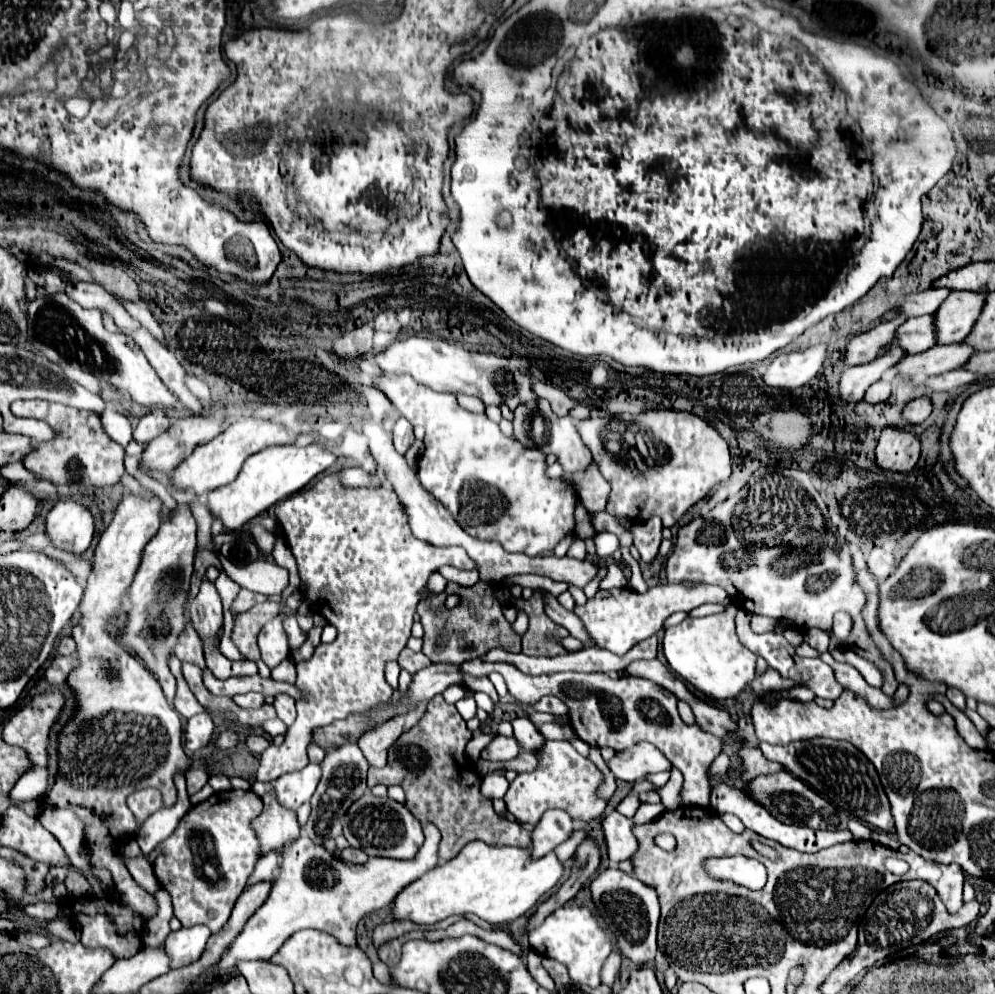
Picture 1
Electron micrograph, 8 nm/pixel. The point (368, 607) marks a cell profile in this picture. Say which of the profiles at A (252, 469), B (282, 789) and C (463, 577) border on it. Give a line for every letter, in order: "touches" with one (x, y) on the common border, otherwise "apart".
A: touches (294, 493)
B: touches (280, 775)
C: touches (457, 568)

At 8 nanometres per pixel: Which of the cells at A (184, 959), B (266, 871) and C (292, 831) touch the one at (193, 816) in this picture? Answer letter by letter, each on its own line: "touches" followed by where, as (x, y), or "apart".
A: touches (199, 924)
B: touches (253, 870)
C: touches (253, 826)

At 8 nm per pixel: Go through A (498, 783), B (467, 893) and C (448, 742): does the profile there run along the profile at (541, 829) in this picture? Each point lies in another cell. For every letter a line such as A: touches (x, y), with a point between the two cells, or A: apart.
A: apart
B: touches (539, 857)
C: touches (531, 839)

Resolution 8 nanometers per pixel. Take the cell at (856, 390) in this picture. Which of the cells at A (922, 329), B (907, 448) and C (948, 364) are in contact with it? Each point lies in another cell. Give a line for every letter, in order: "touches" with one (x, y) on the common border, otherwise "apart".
A: touches (901, 346)
B: apart
C: touches (900, 361)

